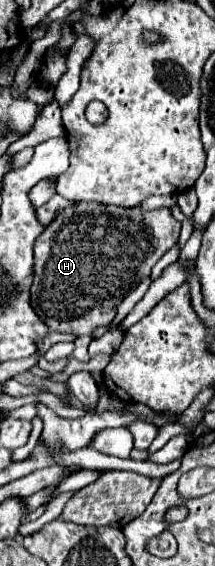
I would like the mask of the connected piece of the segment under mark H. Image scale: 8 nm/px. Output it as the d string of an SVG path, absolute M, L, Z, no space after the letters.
M77 201L71 207L59 209L55 219L35 241L35 275L31 285L31 303L41 321L49 329L53 329L45 337L41 337L41 341L37 341L37 351L45 355L49 347L59 341L75 341L77 335L91 335L97 327L109 325L117 315L119 303L143 279L149 277L151 267L177 243L179 231L181 223L171 215L171 209L167 207L143 211L139 207L127 209L119 205L103 205L97 201Z

